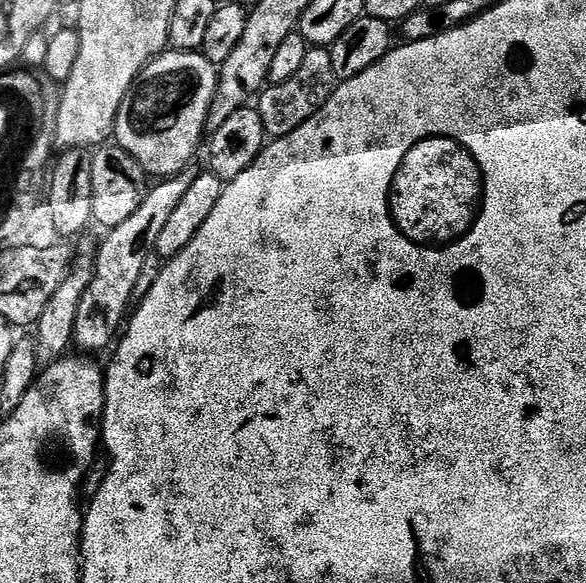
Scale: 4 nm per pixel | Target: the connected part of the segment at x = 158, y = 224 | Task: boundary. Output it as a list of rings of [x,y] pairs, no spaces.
[[[184,166],[177,176],[172,176],[169,180],[162,181],[161,184],[153,183],[148,189],[146,198],[142,198],[142,206],[138,206],[138,210],[134,210],[134,214],[130,214],[130,218],[126,218],[122,226],[111,229],[105,235],[108,237],[104,241],[103,239],[99,241],[93,277],[90,286],[82,295],[81,305],[78,306],[74,344],[76,348],[81,348],[79,350],[81,353],[94,354],[92,352],[100,352],[103,348],[113,347],[129,315],[130,305],[134,300],[134,286],[137,285],[148,254],[156,247],[158,234],[162,234],[162,229],[166,227],[166,222],[174,214],[178,202],[182,202],[186,190],[190,190],[194,178],[200,176],[199,167],[188,167],[192,166]]]

